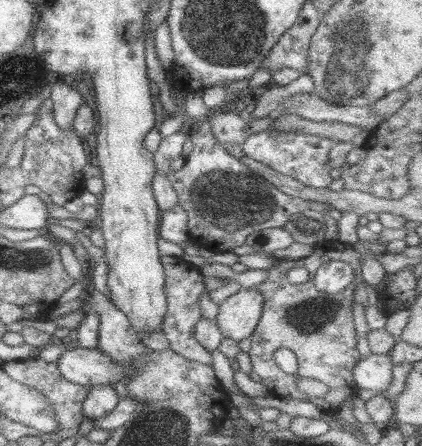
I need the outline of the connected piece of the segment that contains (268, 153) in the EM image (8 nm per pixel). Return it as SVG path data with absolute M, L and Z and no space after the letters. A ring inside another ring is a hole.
M267 130L248 135L239 148L244 153L243 156L264 164L274 172L289 176L304 186L321 189L327 188L328 184L332 182L328 175L328 171L331 169L329 149L332 147L332 143L330 139L307 133Z

